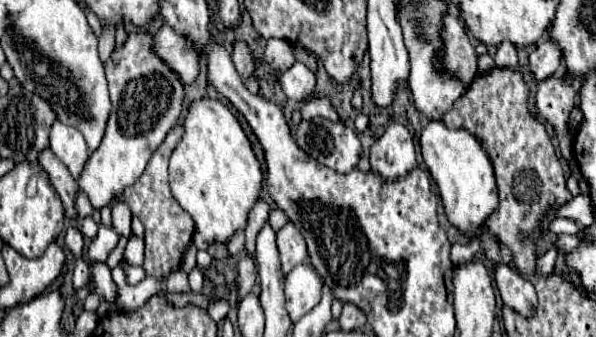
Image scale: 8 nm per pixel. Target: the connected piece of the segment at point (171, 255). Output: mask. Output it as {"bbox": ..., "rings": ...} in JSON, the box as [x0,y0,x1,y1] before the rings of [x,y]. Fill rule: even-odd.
{"bbox":[122,126,194,278],"rings":[[[176,126],[174,130],[170,130],[166,140],[162,142],[162,146],[150,158],[144,174],[132,186],[128,186],[122,194],[122,200],[128,202],[134,216],[138,216],[146,228],[146,234],[144,234],[144,242],[146,242],[144,268],[146,268],[146,274],[158,276],[158,278],[168,276],[172,270],[176,270],[180,266],[182,254],[184,254],[186,246],[192,242],[192,234],[194,234],[192,216],[176,202],[176,198],[172,196],[170,186],[168,186],[168,160],[170,160],[174,146],[180,140],[180,136],[182,136],[182,126]]]}

